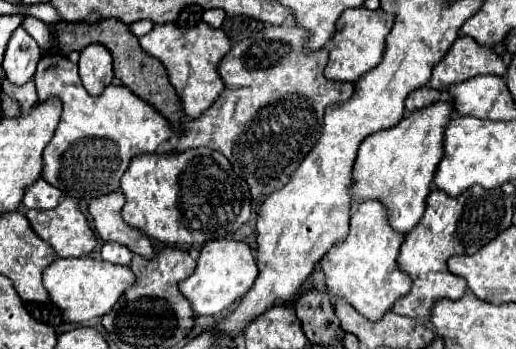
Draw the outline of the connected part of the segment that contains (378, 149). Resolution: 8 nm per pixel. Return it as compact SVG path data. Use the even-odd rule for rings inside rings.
M438 100L434 106L406 114L390 130L374 132L360 144L354 164L354 196L360 200L382 200L388 206L390 224L398 232L410 232L424 214L426 198L432 192L436 162L442 160L444 154L444 130L452 118L452 112L452 100Z

